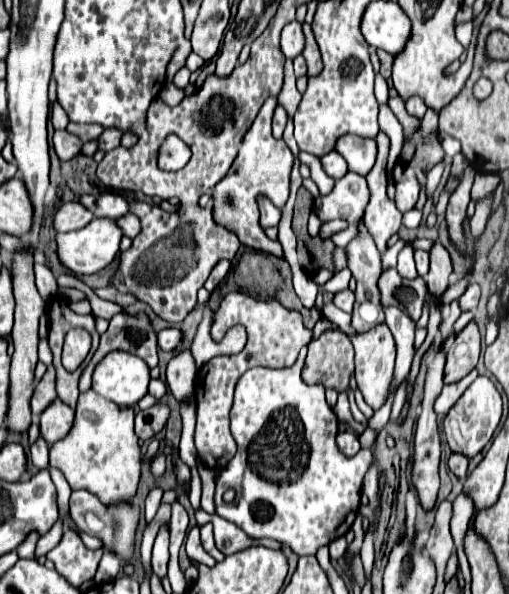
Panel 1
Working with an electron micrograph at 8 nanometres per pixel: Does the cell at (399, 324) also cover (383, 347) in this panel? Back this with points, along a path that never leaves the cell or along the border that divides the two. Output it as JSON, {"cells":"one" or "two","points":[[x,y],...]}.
{"cells":"two","points":[[385,322],[391,330],[396,343],[393,378],[389,385],[388,394],[386,394],[387,401]]}

